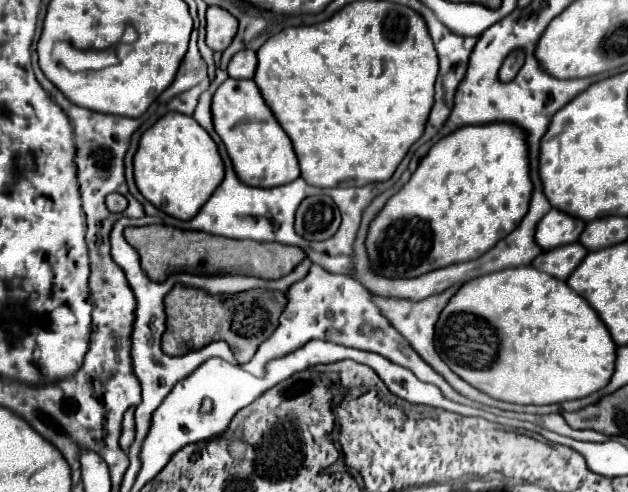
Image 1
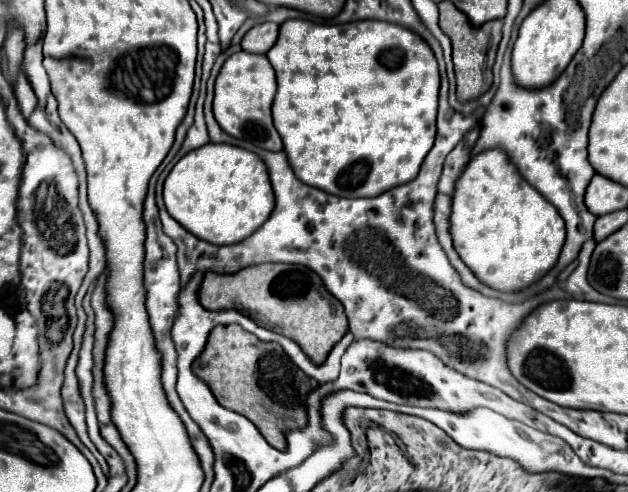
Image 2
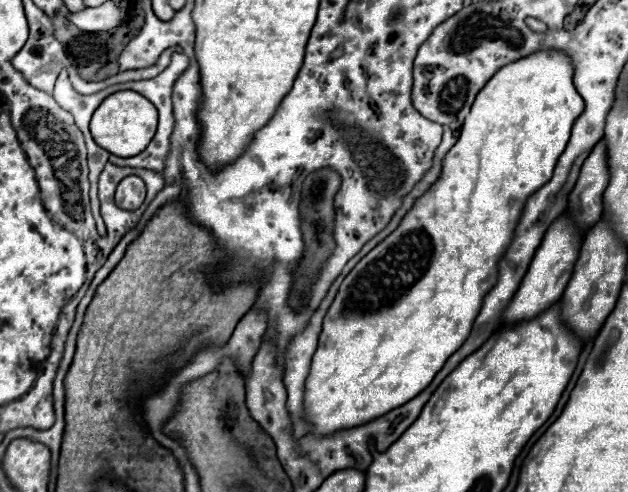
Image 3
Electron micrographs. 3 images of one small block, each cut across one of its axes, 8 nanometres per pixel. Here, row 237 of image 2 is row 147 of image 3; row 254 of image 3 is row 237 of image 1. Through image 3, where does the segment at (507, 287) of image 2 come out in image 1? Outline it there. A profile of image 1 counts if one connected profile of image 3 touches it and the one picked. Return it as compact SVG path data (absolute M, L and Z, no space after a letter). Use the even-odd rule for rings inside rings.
M484 124L484 128L462 128L460 132L452 132L452 136L438 140L430 148L430 152L424 156L424 160L420 162L416 172L410 176L410 180L384 204L384 208L370 222L368 236L364 242L366 252L368 252L368 260L370 260L370 268L378 276L386 276L386 278L416 278L416 276L422 276L422 274L432 272L436 268L446 268L450 264L476 260L478 256L488 252L488 248L492 248L496 244L496 240L502 240L520 224L520 220L528 212L530 194L532 194L532 182L528 176L528 148L526 148L524 136L520 136L520 132L516 132L516 128L508 128L508 124Z

